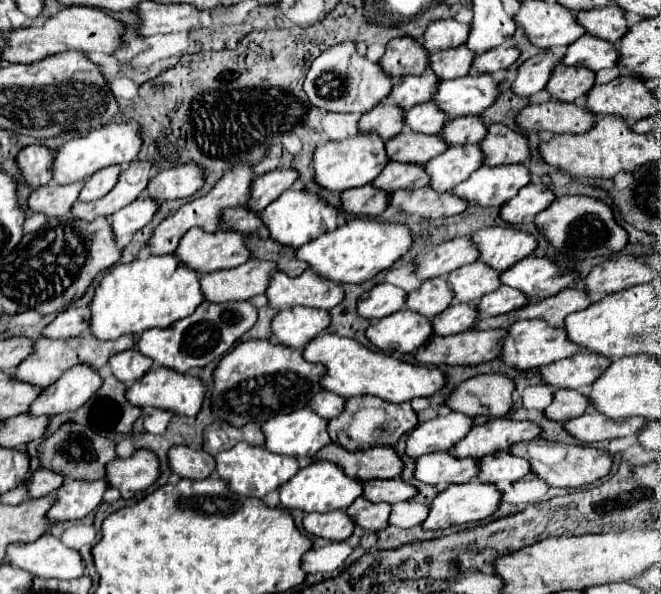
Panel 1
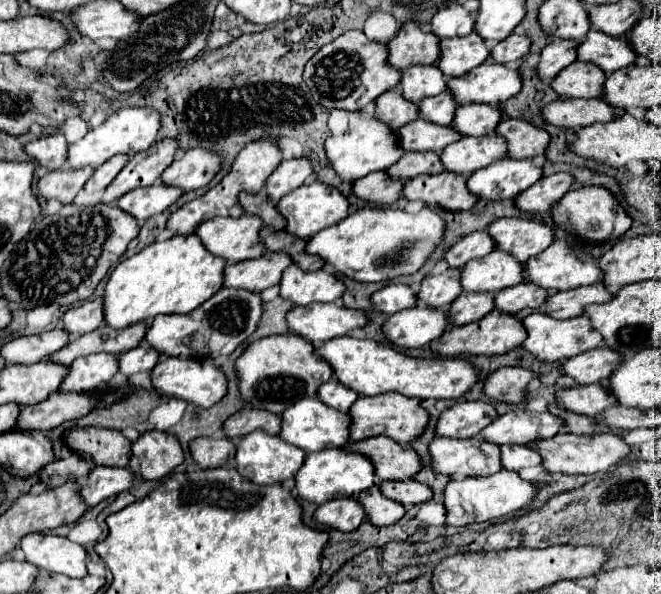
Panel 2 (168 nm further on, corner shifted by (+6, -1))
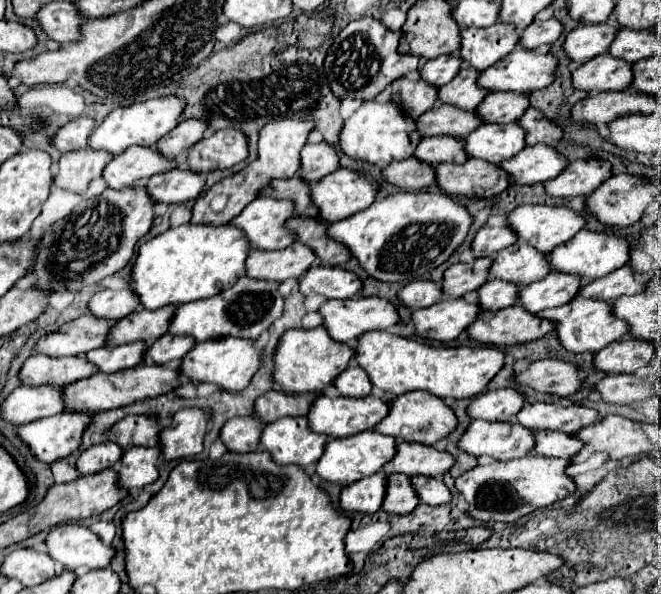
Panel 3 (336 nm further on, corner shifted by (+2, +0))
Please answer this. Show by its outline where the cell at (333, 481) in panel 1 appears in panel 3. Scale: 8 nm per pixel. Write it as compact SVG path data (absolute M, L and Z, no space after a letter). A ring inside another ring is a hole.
M364 431L352 437L340 437L340 439L330 439L326 443L324 455L318 461L316 473L322 481L330 483L340 483L340 485L350 485L362 477L368 477L372 473L378 473L394 455L396 455L396 439L390 435L382 435L378 431Z

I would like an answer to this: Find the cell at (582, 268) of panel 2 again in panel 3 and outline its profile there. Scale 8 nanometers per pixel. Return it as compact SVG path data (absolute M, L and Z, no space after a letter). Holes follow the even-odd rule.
M582 229L580 233L576 233L576 237L564 245L560 245L558 249L554 249L548 255L548 261L552 265L554 271L562 271L562 273L578 273L580 277L592 281L598 277L604 277L620 267L624 267L628 263L628 245L630 239L622 237L622 235L612 235L612 233L596 233L590 229Z

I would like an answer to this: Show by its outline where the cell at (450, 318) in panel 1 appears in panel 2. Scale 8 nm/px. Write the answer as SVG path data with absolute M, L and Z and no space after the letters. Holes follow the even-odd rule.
M468 292L468 294L460 294L446 310L448 314L448 322L452 326L462 326L462 324L470 324L474 320L484 318L490 310L494 308L492 304L492 294L476 294L476 292Z

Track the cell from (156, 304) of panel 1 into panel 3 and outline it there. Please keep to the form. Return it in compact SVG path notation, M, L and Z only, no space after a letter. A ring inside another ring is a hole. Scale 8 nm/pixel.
M184 223L146 241L132 269L132 289L146 309L160 309L168 303L182 305L214 297L230 289L246 275L246 257L252 251L242 229L226 225Z

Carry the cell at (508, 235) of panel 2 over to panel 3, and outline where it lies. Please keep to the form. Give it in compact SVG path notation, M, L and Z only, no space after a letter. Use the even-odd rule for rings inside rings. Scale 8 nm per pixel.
M520 205L510 213L508 225L520 239L550 253L570 241L586 225L586 217L566 205Z

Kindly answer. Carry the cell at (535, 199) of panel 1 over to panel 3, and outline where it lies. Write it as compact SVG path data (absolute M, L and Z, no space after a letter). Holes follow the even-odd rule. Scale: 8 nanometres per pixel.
M576 159L556 179L546 183L546 193L552 197L590 195L608 177L612 177L610 161Z

